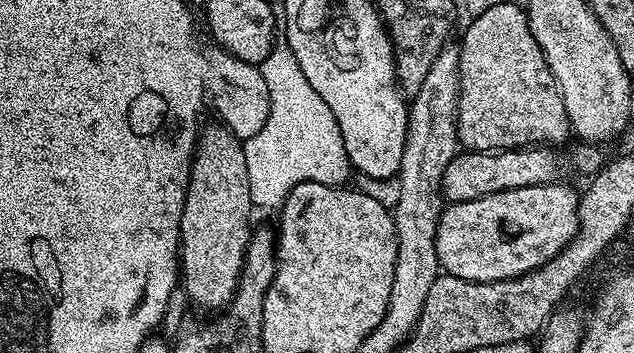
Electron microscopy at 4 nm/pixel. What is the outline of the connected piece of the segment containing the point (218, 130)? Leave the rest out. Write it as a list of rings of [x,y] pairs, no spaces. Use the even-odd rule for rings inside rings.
[[[216,122],[202,129],[198,133],[197,143],[191,158],[191,177],[187,183],[187,193],[185,194],[185,202],[181,210],[181,222],[179,223],[179,262],[181,265],[181,288],[187,291],[187,296],[199,308],[219,308],[226,309],[231,303],[231,299],[235,296],[235,289],[239,286],[239,275],[243,269],[243,256],[247,253],[247,243],[251,241],[251,233],[253,231],[253,223],[251,224],[251,212],[253,213],[253,205],[251,195],[249,194],[249,170],[245,170],[245,150],[243,149],[243,141],[238,136],[233,135],[226,126]]]

